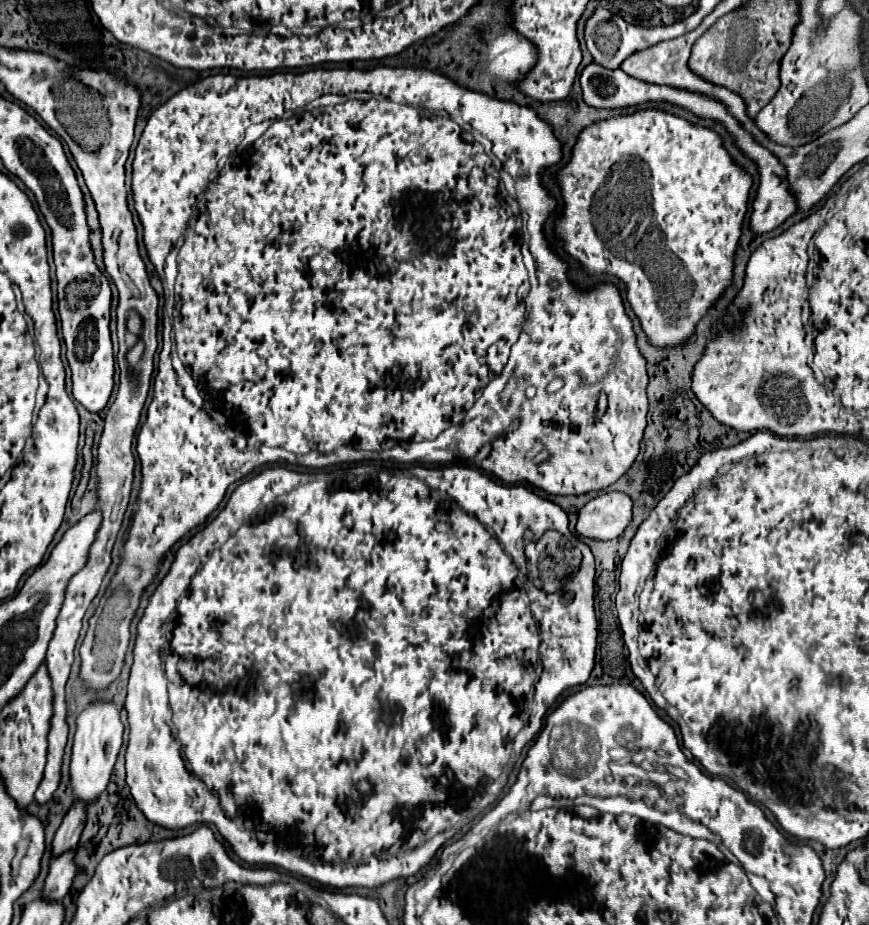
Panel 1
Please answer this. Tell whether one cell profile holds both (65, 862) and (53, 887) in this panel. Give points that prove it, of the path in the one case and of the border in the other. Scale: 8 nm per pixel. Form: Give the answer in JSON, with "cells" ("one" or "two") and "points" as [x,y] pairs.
{"cells":"one","points":[[52,879]]}

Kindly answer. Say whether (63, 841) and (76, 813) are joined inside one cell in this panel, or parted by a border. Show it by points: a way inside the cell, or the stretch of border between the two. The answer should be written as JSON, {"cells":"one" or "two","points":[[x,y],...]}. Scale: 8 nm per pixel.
{"cells":"one","points":[[70,829]]}

